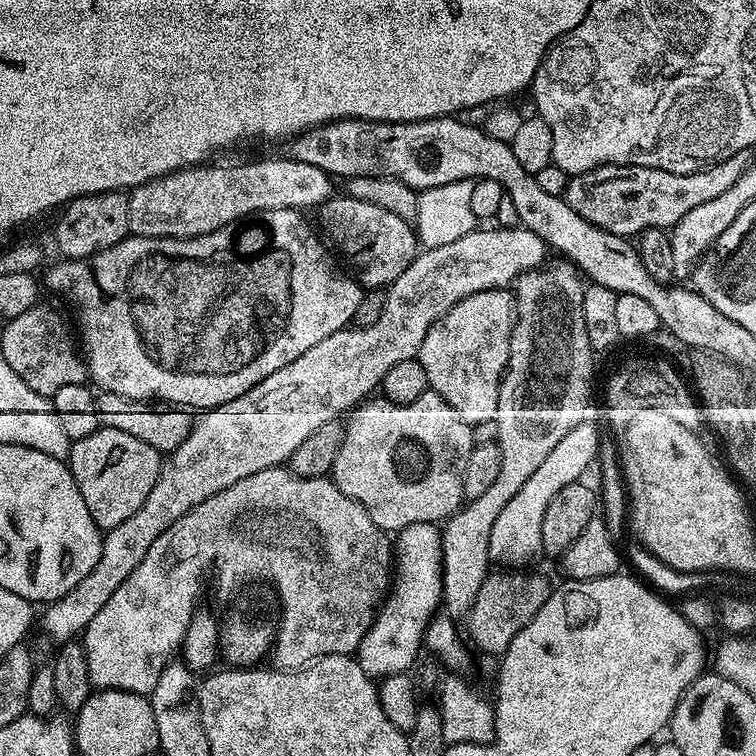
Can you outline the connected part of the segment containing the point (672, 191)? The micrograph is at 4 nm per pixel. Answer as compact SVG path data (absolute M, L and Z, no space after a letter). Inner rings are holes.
M747 148L717 164L686 174L633 164L603 164L571 177L563 197L586 222L615 236L636 238L647 228L671 230L690 210L730 190L746 174L746 166L754 163L753 154L753 149Z

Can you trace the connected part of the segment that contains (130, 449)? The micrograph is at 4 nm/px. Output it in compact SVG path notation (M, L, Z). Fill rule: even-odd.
M101 426L94 434L72 441L66 463L74 482L78 482L78 491L82 493L82 502L86 502L86 510L90 510L90 518L94 518L100 529L107 530L126 522L126 518L130 518L142 507L142 502L146 502L150 490L154 490L154 482L158 482L162 456L154 450L154 446L146 446L146 442L133 438L131 434Z

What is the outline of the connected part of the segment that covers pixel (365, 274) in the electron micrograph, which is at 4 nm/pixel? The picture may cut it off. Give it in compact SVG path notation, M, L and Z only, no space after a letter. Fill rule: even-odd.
M338 194L320 206L318 215L329 236L327 239L330 242L332 240L354 264L358 270L356 278L366 290L386 288L396 281L403 270L410 266L410 262L419 255L420 243L413 225L386 208L347 194Z

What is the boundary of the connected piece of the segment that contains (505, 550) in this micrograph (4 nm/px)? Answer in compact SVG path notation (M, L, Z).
M585 422L574 426L574 430L570 430L570 434L566 434L566 438L562 438L562 442L558 442L558 446L550 450L550 454L546 454L542 466L538 466L538 470L534 470L534 474L530 474L530 479L523 484L522 490L518 490L518 494L514 494L510 502L506 502L502 514L498 514L490 529L488 558L493 565L504 570L524 570L531 565L528 564L531 560L541 559L544 551L542 518L546 515L546 506L550 506L554 494L558 494L562 486L577 483L583 477L580 475L597 463L601 439L602 433L592 422Z

